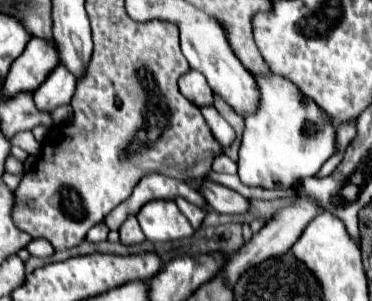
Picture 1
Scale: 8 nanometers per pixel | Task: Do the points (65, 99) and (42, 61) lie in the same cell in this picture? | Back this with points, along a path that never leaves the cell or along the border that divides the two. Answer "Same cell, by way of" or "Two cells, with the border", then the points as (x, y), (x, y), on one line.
Two cells, with the border (33, 92), (35, 92), (45, 82), (45, 79), (47, 79), (47, 77), (49, 77), (49, 75), (60, 64)

